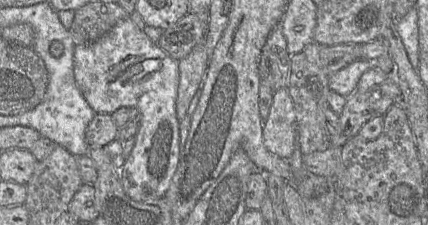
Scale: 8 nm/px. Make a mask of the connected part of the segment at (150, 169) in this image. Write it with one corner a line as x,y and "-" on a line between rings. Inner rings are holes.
130,17
94,42
74,47
73,72
78,88
95,113
135,107
141,114
135,144
119,174
127,196
136,201
165,195
179,162
176,98
178,62
152,42

